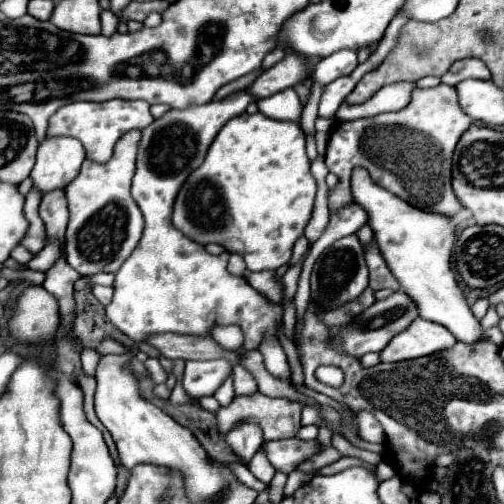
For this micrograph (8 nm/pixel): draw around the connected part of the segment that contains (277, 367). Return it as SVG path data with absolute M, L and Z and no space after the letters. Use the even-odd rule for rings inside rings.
M269 339L267 343L263 343L263 345L259 347L259 351L263 353L263 357L265 357L265 367L267 367L267 371L269 371L271 375L289 379L287 355L285 355L285 351L281 349L279 343L275 343L273 339Z

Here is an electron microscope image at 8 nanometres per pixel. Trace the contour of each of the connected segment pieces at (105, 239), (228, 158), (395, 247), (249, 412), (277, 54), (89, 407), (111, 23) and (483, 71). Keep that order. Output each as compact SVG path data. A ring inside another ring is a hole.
M141 131L125 133L107 163L85 159L79 175L65 187L69 201L69 225L65 231L65 259L81 275L117 273L119 257L129 257L141 239L143 217L131 197L131 179L135 173L135 155Z
M243 113L225 123L211 143L205 163L185 181L175 201L173 225L203 245L219 243L229 253L239 253L249 271L275 271L291 259L293 243L303 235L313 209L315 189L315 179L305 155L305 133L301 125L277 121L263 113Z
M355 167L351 175L351 195L357 205L361 205L367 213L367 225L373 229L373 239L377 249L381 251L387 267L395 275L413 303L419 309L419 317L427 321L441 323L447 327L459 341L473 343L483 337L479 321L473 317L463 291L457 281L457 273L451 261L455 229L451 219L445 215L429 213L411 207L397 195L373 183L369 171L363 167Z
M257 393L251 397L235 397L233 403L229 407L221 407L215 417L217 417L217 429L221 435L227 435L233 427L241 423L255 423L261 427L263 439L271 441L271 439L287 439L297 435L297 431L301 429L301 409L303 407L299 403L293 403L289 399L271 399Z
M276 48L269 52L263 62L262 62L262 68L264 70L267 70L271 67L273 67L276 63L283 60L286 55L286 52L282 48Z
M79 373L79 387L83 389L83 393L85 393L85 415L87 415L87 419L95 425L95 427L99 427L101 431L103 431L103 425L101 425L101 421L97 419L97 415L95 415L95 409L93 409L93 395L95 395L95 379L93 377L87 377L85 373Z
M111 11L101 13L101 33L103 35L113 35L117 31L117 23L119 23L119 19Z
M459 59L441 77L441 83L457 85L459 81L469 79L469 77L473 77L473 79L491 79L491 73L485 67L485 63L481 63L481 59Z

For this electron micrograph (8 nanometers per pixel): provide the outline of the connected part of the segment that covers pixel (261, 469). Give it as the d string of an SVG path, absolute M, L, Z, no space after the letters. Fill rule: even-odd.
M261 449L255 453L255 459L251 459L251 463L249 463L249 471L251 471L259 481L263 481L265 485L269 485L271 479L273 479L273 475L275 475L271 463L265 459L265 455L263 455Z

